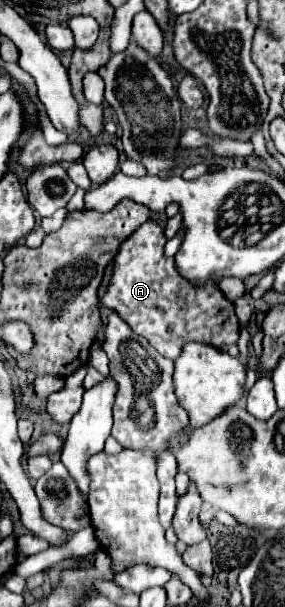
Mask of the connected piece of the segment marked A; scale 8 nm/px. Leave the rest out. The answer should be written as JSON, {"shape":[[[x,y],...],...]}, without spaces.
{"shape":[[[153,221],[141,225],[137,233],[123,241],[113,263],[113,277],[107,295],[101,299],[101,305],[117,311],[121,319],[137,331],[137,335],[149,339],[151,347],[167,359],[175,361],[183,345],[189,341],[209,343],[233,357],[239,357],[239,325],[233,303],[223,297],[213,281],[203,287],[195,287],[187,279],[179,277],[175,261],[163,255],[165,243],[167,239],[163,235],[163,227]]]}

